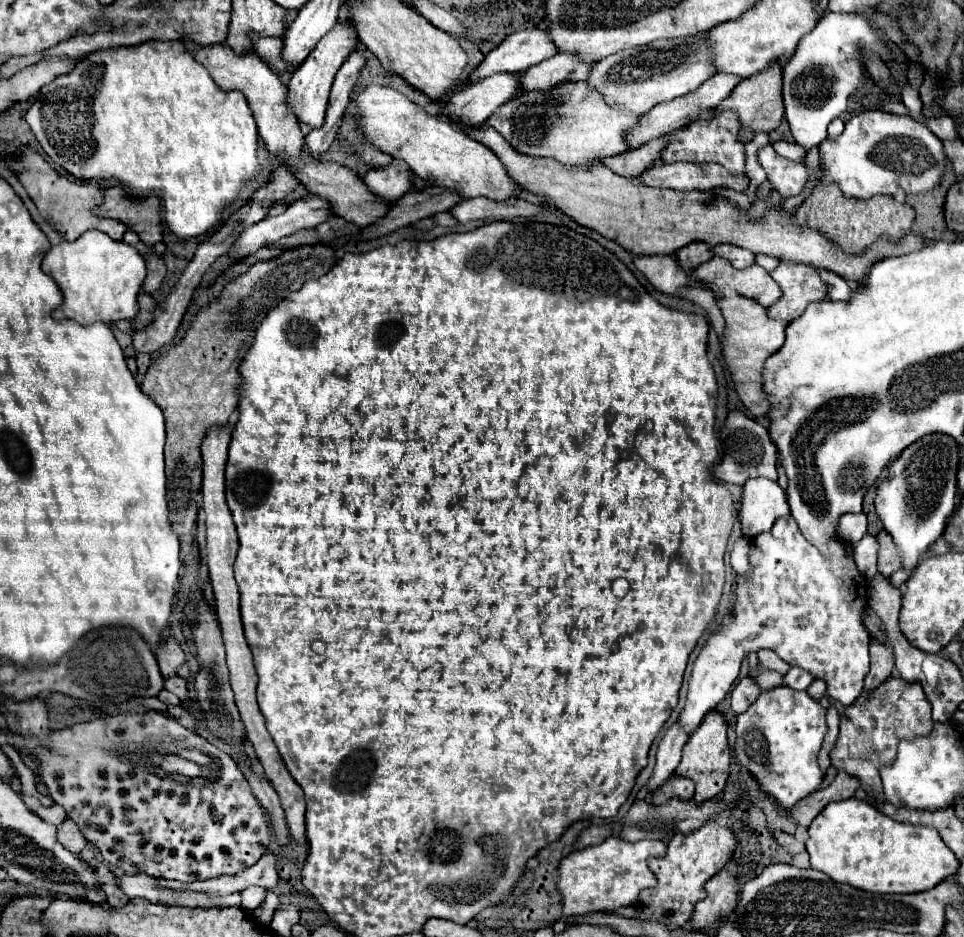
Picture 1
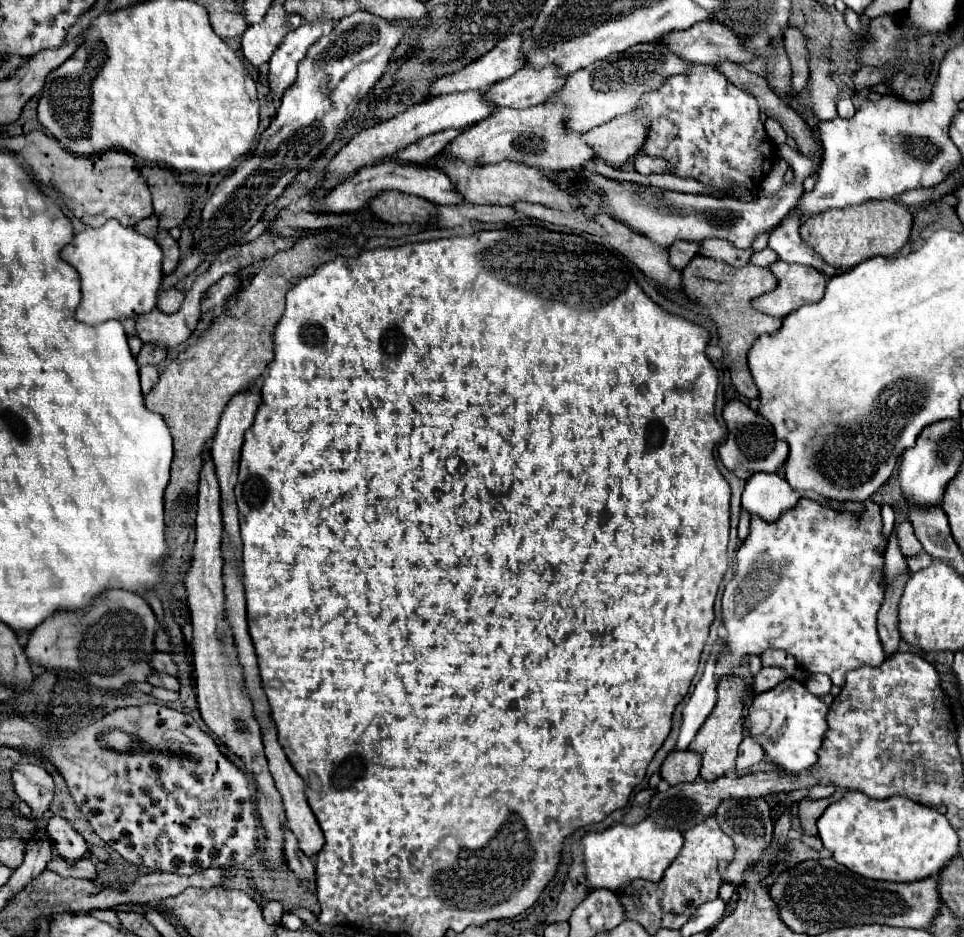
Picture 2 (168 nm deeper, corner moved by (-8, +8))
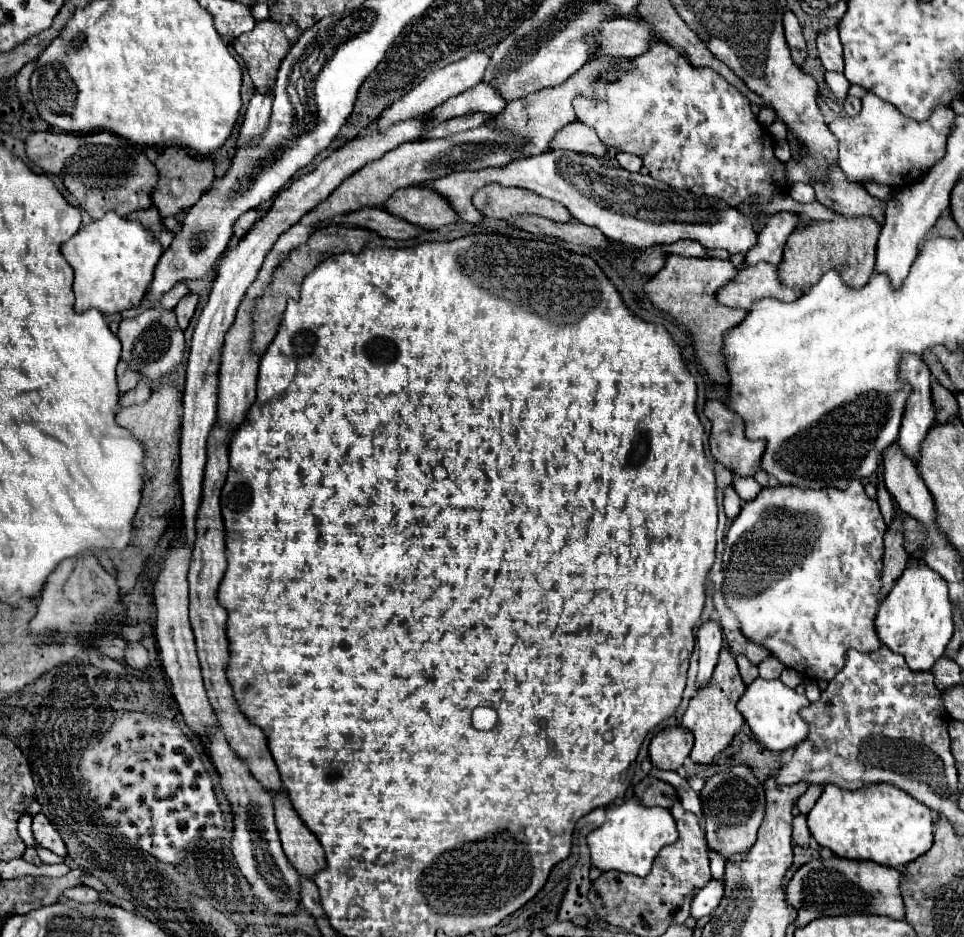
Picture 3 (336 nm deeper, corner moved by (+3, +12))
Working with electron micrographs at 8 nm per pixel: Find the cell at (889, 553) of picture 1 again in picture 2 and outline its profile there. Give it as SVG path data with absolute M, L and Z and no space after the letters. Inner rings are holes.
M909 520L897 524L895 530L897 530L897 540L899 540L899 550L901 550L901 554L903 554L905 558L917 556L917 554L923 550L921 542L919 542L919 540L915 538L915 534L913 534L913 526L911 526Z

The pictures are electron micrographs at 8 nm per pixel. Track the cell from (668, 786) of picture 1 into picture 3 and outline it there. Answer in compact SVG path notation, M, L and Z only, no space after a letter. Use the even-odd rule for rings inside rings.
M670 726L670 728L664 728L664 730L660 730L654 738L652 738L652 742L650 742L650 760L652 760L652 764L656 766L656 768L660 768L660 770L678 770L682 764L684 764L684 760L688 758L688 754L690 754L690 750L692 750L692 732L686 732L686 728L684 726Z

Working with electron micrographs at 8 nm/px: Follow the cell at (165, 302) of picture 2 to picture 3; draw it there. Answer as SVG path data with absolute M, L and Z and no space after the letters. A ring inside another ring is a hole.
M176 284L170 292L166 292L166 296L162 296L162 300L160 300L160 308L164 308L164 310L172 310L186 294L188 294L190 290L186 288L186 284Z

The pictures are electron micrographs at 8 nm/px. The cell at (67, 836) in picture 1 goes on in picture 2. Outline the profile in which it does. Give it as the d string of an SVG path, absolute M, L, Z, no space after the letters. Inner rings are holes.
M51 816L47 822L47 836L55 842L55 848L65 860L79 860L87 854L89 846L85 838L61 816Z

